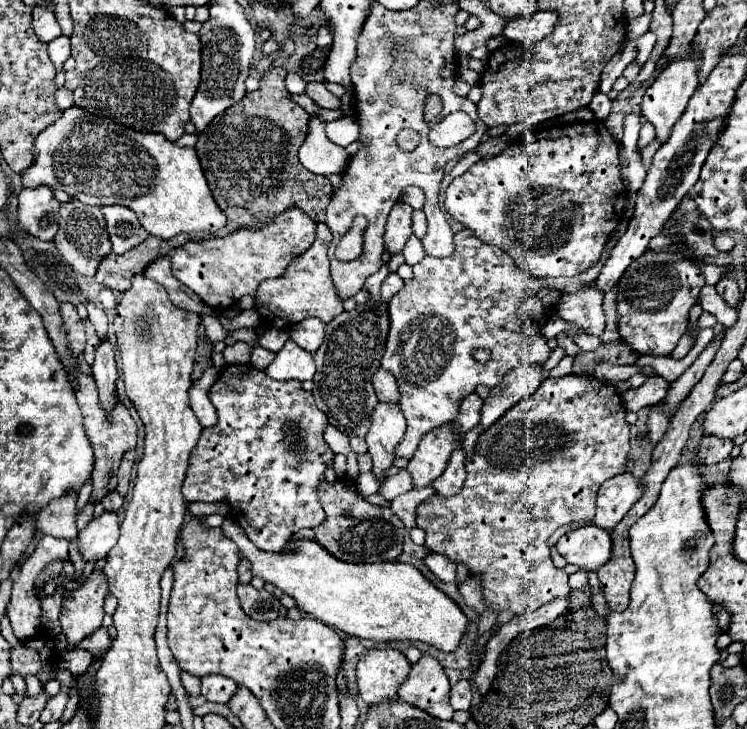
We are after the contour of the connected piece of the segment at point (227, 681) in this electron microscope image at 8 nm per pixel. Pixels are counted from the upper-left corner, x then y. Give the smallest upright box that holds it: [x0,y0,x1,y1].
[202,676,236,704]

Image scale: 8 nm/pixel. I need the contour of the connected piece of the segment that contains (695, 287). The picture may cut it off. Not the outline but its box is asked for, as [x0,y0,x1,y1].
[618,250,704,356]

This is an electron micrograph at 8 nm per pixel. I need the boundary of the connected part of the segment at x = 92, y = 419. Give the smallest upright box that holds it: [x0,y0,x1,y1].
[72,368,138,530]

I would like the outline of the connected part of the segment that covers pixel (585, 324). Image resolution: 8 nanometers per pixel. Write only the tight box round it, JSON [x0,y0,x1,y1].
[558,284,604,336]

